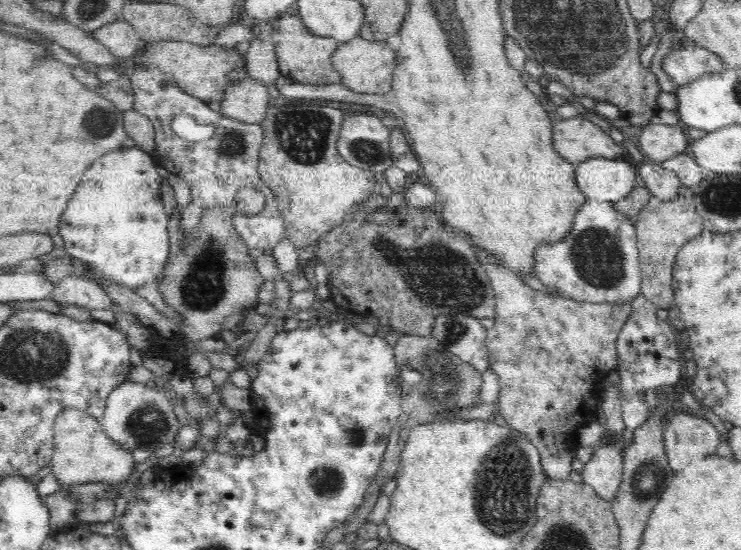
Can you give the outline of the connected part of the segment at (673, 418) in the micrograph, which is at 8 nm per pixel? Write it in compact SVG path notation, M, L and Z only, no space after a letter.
M678 409L671 413L669 423L663 430L664 448L670 468L678 473L694 460L708 455L716 455L716 446L720 444L718 431L710 421L702 419L699 413L684 414Z

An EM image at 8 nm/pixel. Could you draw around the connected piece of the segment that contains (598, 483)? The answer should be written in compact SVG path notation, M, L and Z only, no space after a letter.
M617 445L597 446L592 458L581 471L583 482L589 484L604 500L611 501L623 479L623 453Z

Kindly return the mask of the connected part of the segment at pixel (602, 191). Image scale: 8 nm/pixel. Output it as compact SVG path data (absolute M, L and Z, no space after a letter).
M598 156L576 165L576 185L588 199L613 203L634 188L638 170L630 161Z

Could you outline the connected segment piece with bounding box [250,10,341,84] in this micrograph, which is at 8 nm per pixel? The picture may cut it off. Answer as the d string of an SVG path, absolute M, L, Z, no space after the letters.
M295 10L269 21L258 21L250 28L254 39L270 41L274 45L275 56L281 75L304 84L334 84L341 82L340 73L334 68L332 54L338 49L335 38L312 34Z

